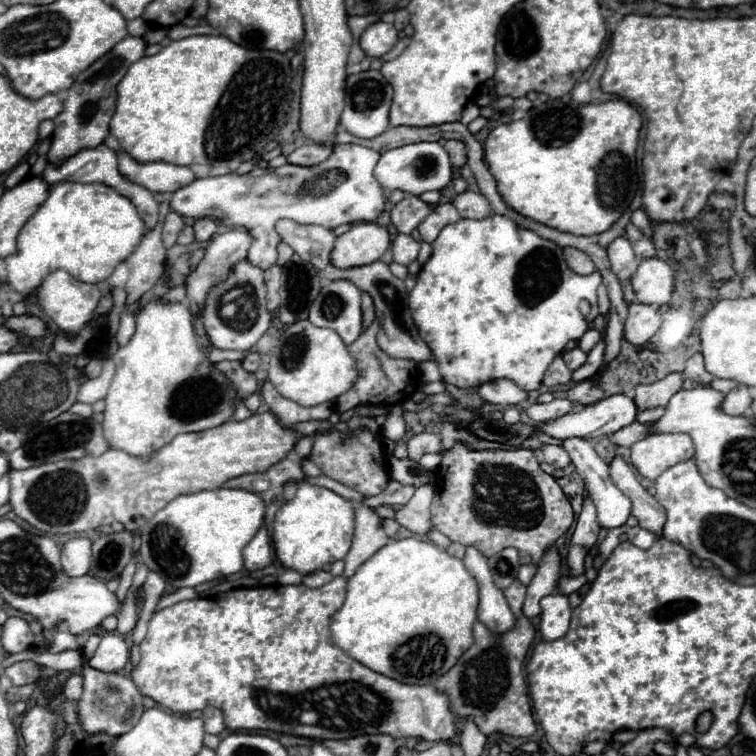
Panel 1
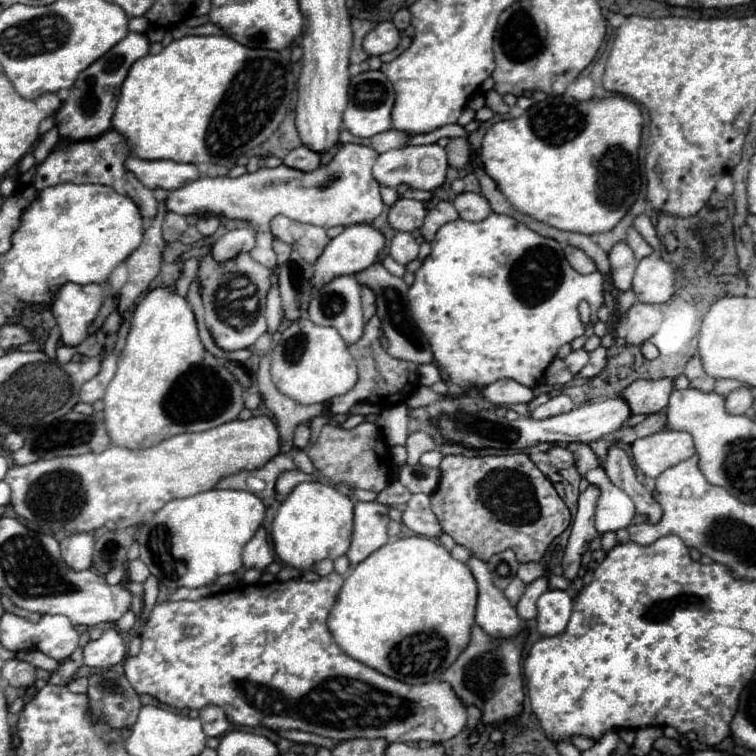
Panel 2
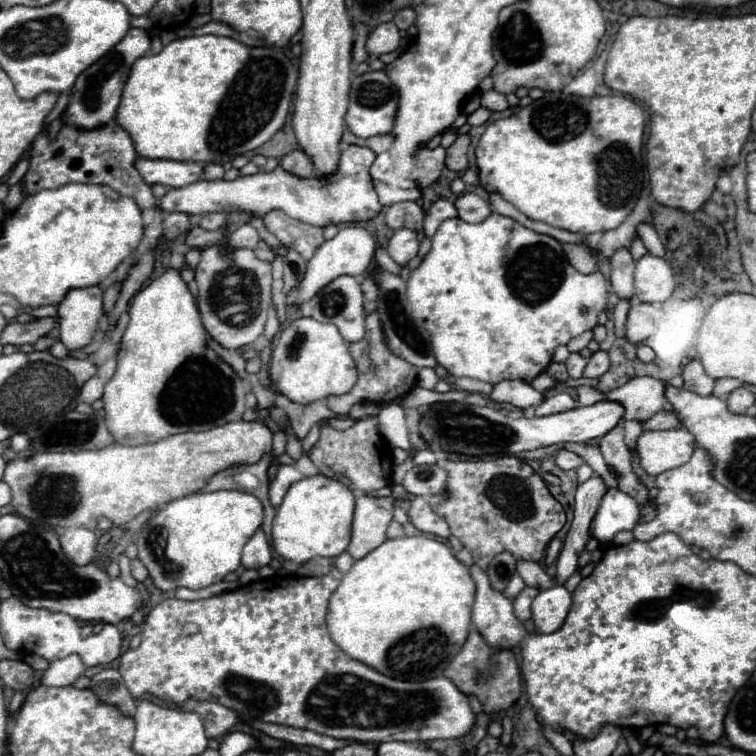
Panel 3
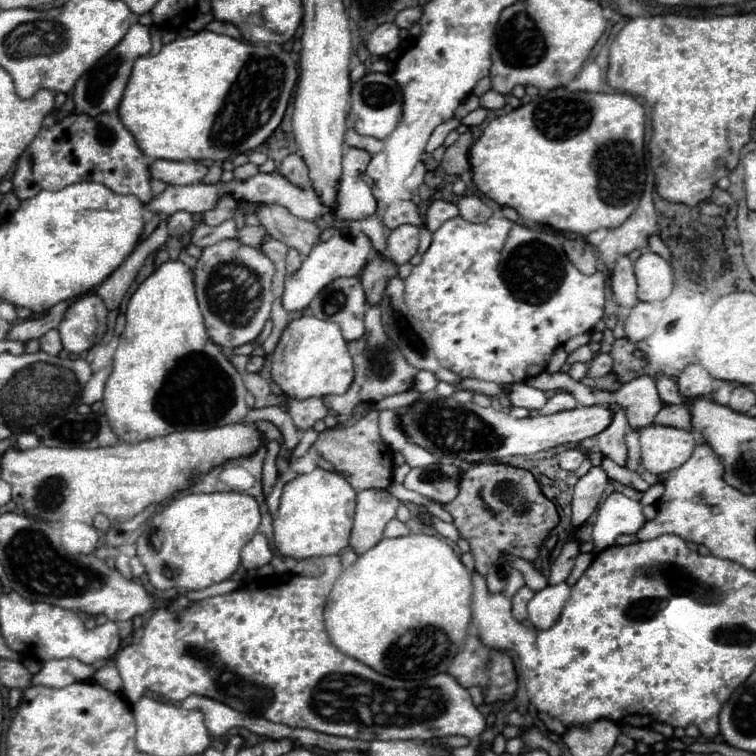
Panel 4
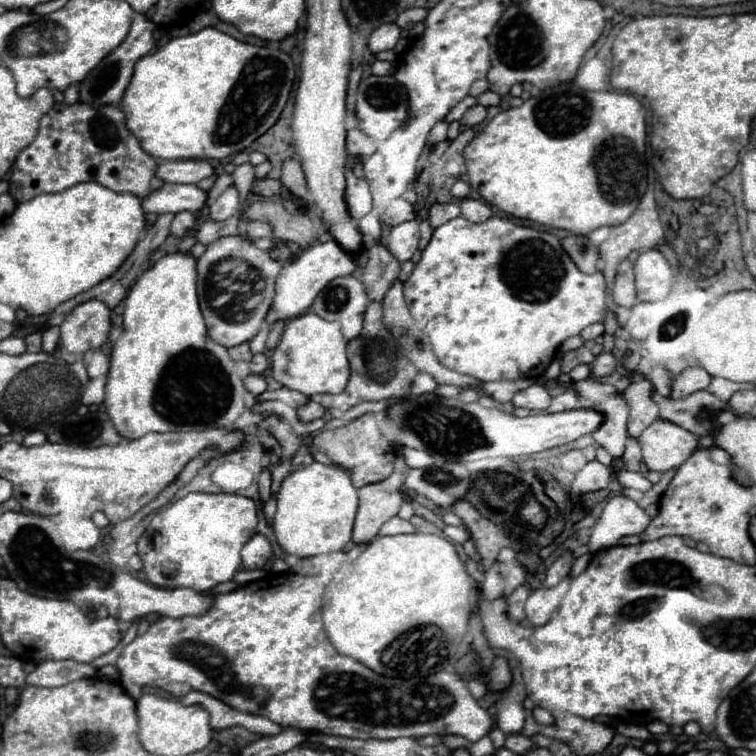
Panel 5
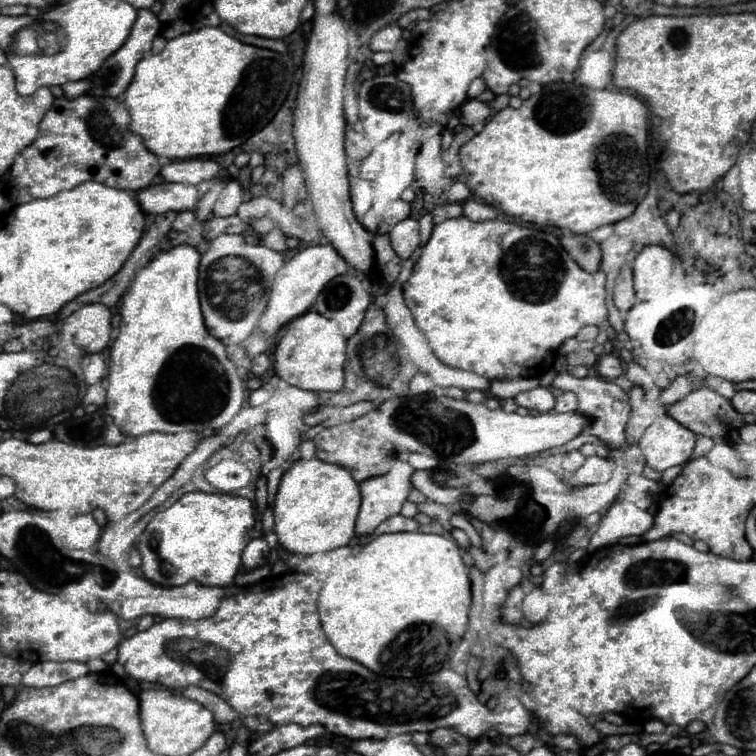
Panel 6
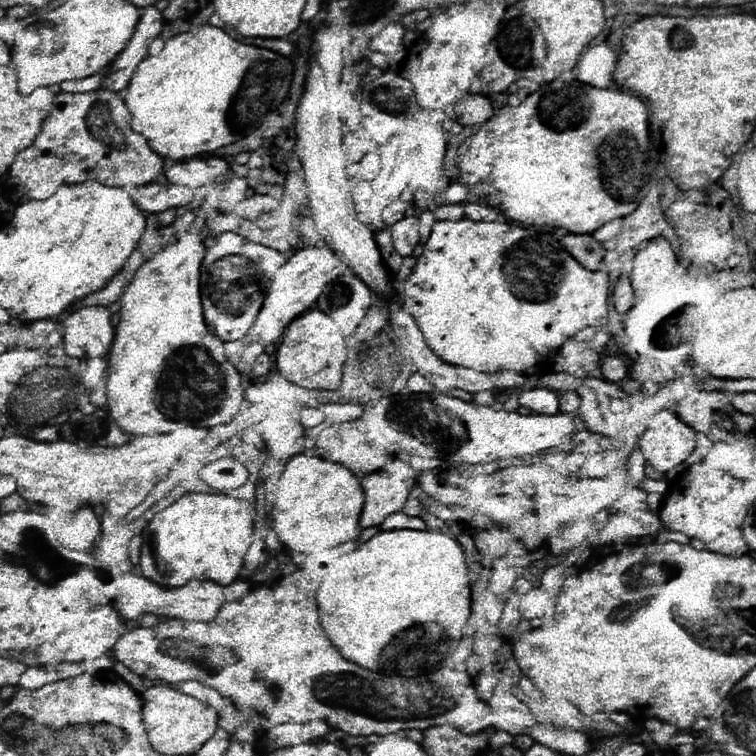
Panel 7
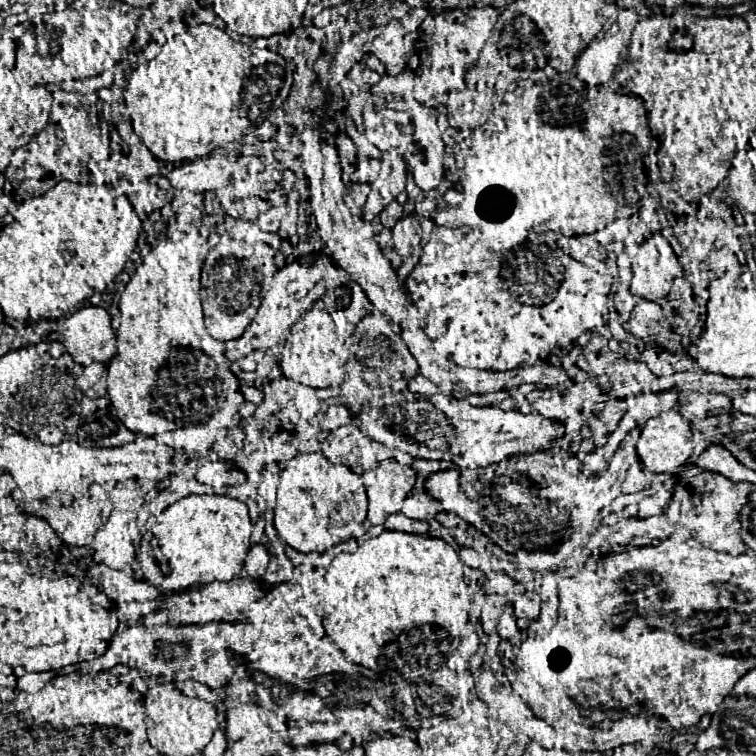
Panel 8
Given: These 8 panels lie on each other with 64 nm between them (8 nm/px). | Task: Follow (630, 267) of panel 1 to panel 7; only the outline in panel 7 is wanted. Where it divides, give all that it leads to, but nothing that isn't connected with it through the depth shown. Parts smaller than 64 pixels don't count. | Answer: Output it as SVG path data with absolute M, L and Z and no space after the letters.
M622 274L618 278L618 284L614 288L614 306L620 314L626 314L632 304L636 302L636 296L634 296L634 290L632 290L632 282L630 282L630 276L628 274Z

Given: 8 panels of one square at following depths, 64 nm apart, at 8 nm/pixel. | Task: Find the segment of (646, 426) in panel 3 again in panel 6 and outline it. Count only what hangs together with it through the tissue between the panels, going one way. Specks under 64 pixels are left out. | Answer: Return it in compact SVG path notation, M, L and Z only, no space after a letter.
M698 388L684 400L674 402L672 406L664 406L664 412L672 414L676 422L694 434L710 438L726 438L730 428L744 422L738 412L734 416L734 408L726 398L708 388Z

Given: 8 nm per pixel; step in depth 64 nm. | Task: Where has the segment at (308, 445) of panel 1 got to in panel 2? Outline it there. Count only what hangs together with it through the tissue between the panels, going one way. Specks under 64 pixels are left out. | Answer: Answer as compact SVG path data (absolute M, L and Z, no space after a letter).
M300 424L294 432L294 448L306 448L310 444L310 426Z

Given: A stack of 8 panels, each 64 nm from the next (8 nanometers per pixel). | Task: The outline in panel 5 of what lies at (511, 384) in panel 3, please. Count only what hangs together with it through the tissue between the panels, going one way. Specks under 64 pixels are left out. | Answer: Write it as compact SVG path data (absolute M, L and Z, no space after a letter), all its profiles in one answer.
M532 384L532 386L516 392L514 398L512 398L512 404L514 404L514 406L520 406L520 408L528 408L528 410L538 410L538 412L542 412L542 410L548 408L550 400L552 400L552 398L550 398L546 386L542 386L542 384Z

